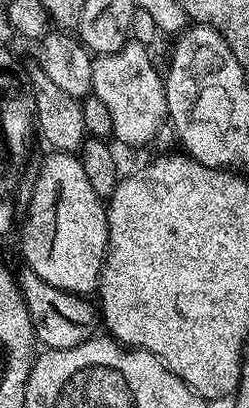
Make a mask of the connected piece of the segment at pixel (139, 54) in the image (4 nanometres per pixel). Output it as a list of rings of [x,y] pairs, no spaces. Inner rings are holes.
[[[129,40],[118,51],[93,58],[92,97],[103,100],[111,116],[112,137],[125,148],[147,145],[169,117],[163,74],[153,67],[149,50],[146,43]]]

